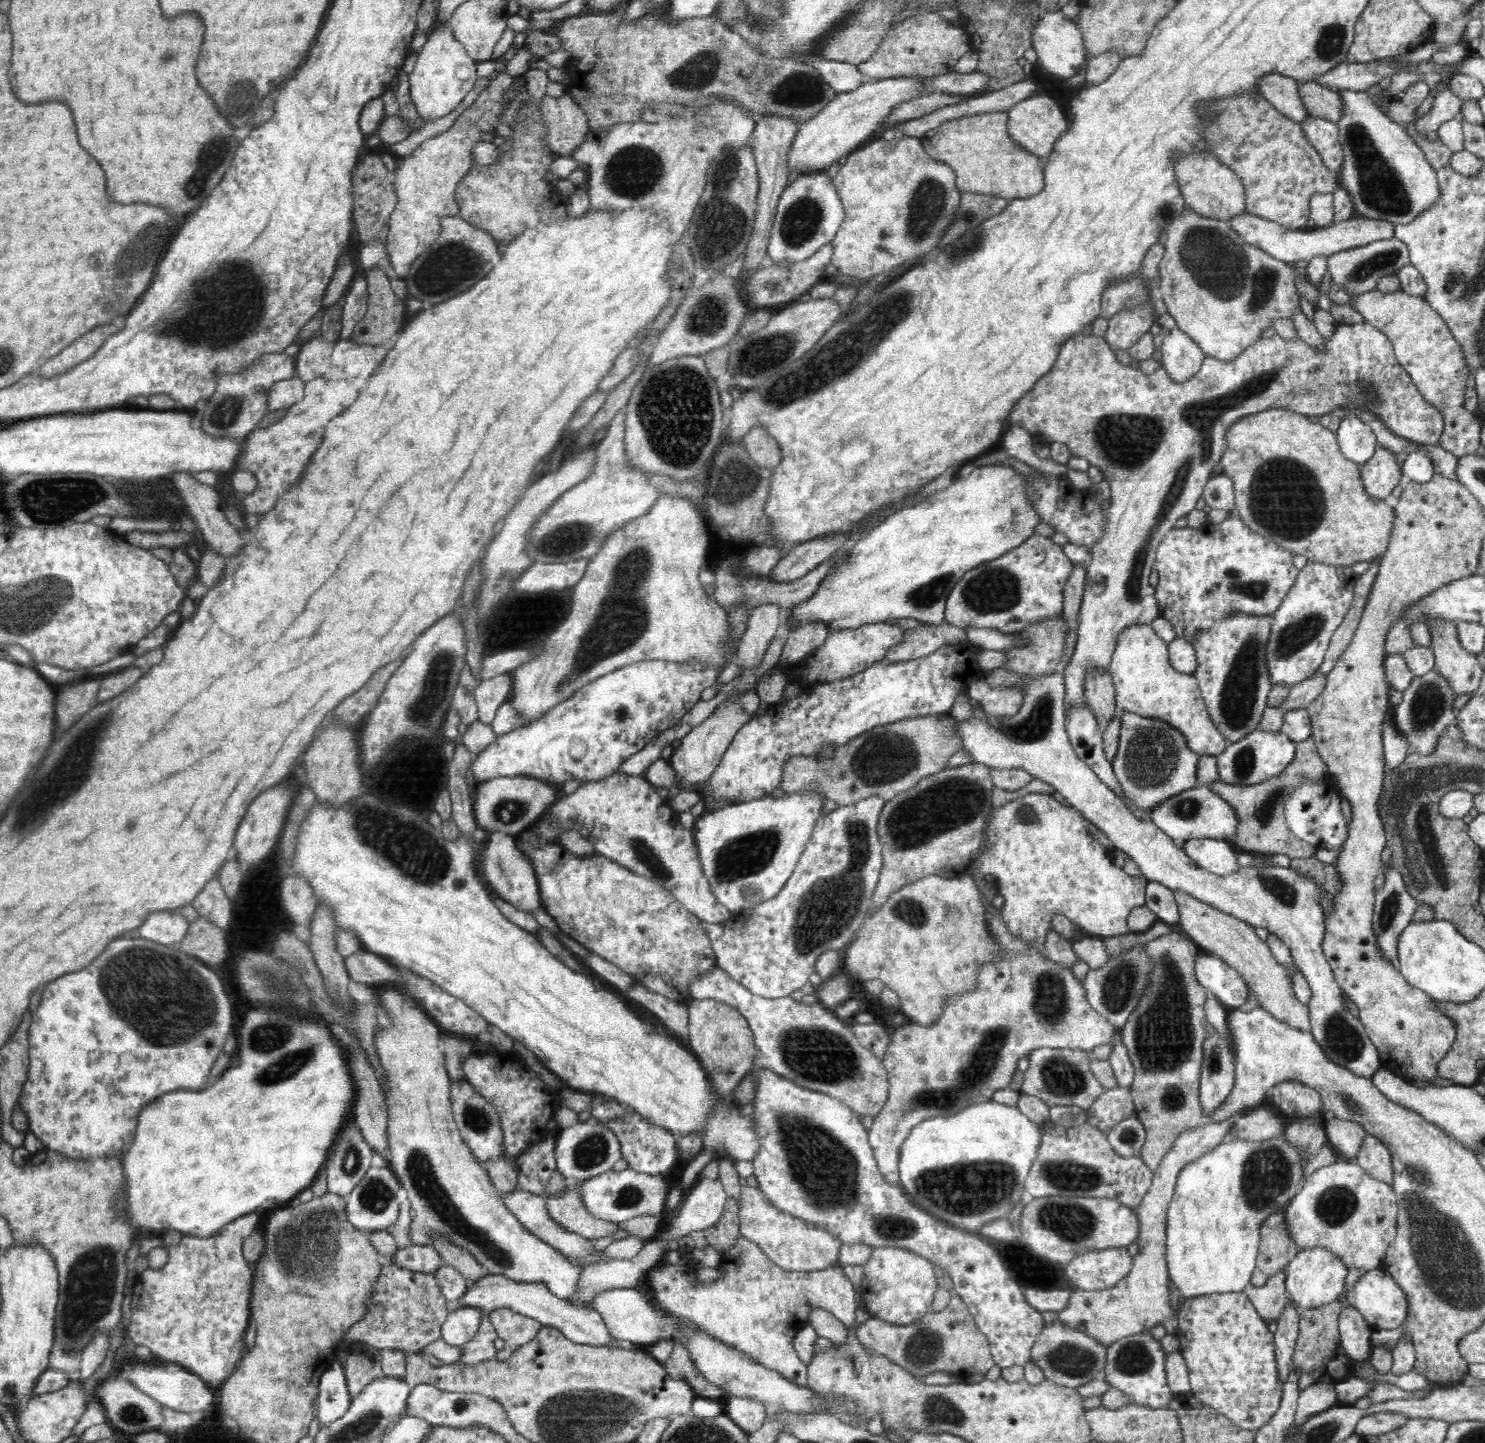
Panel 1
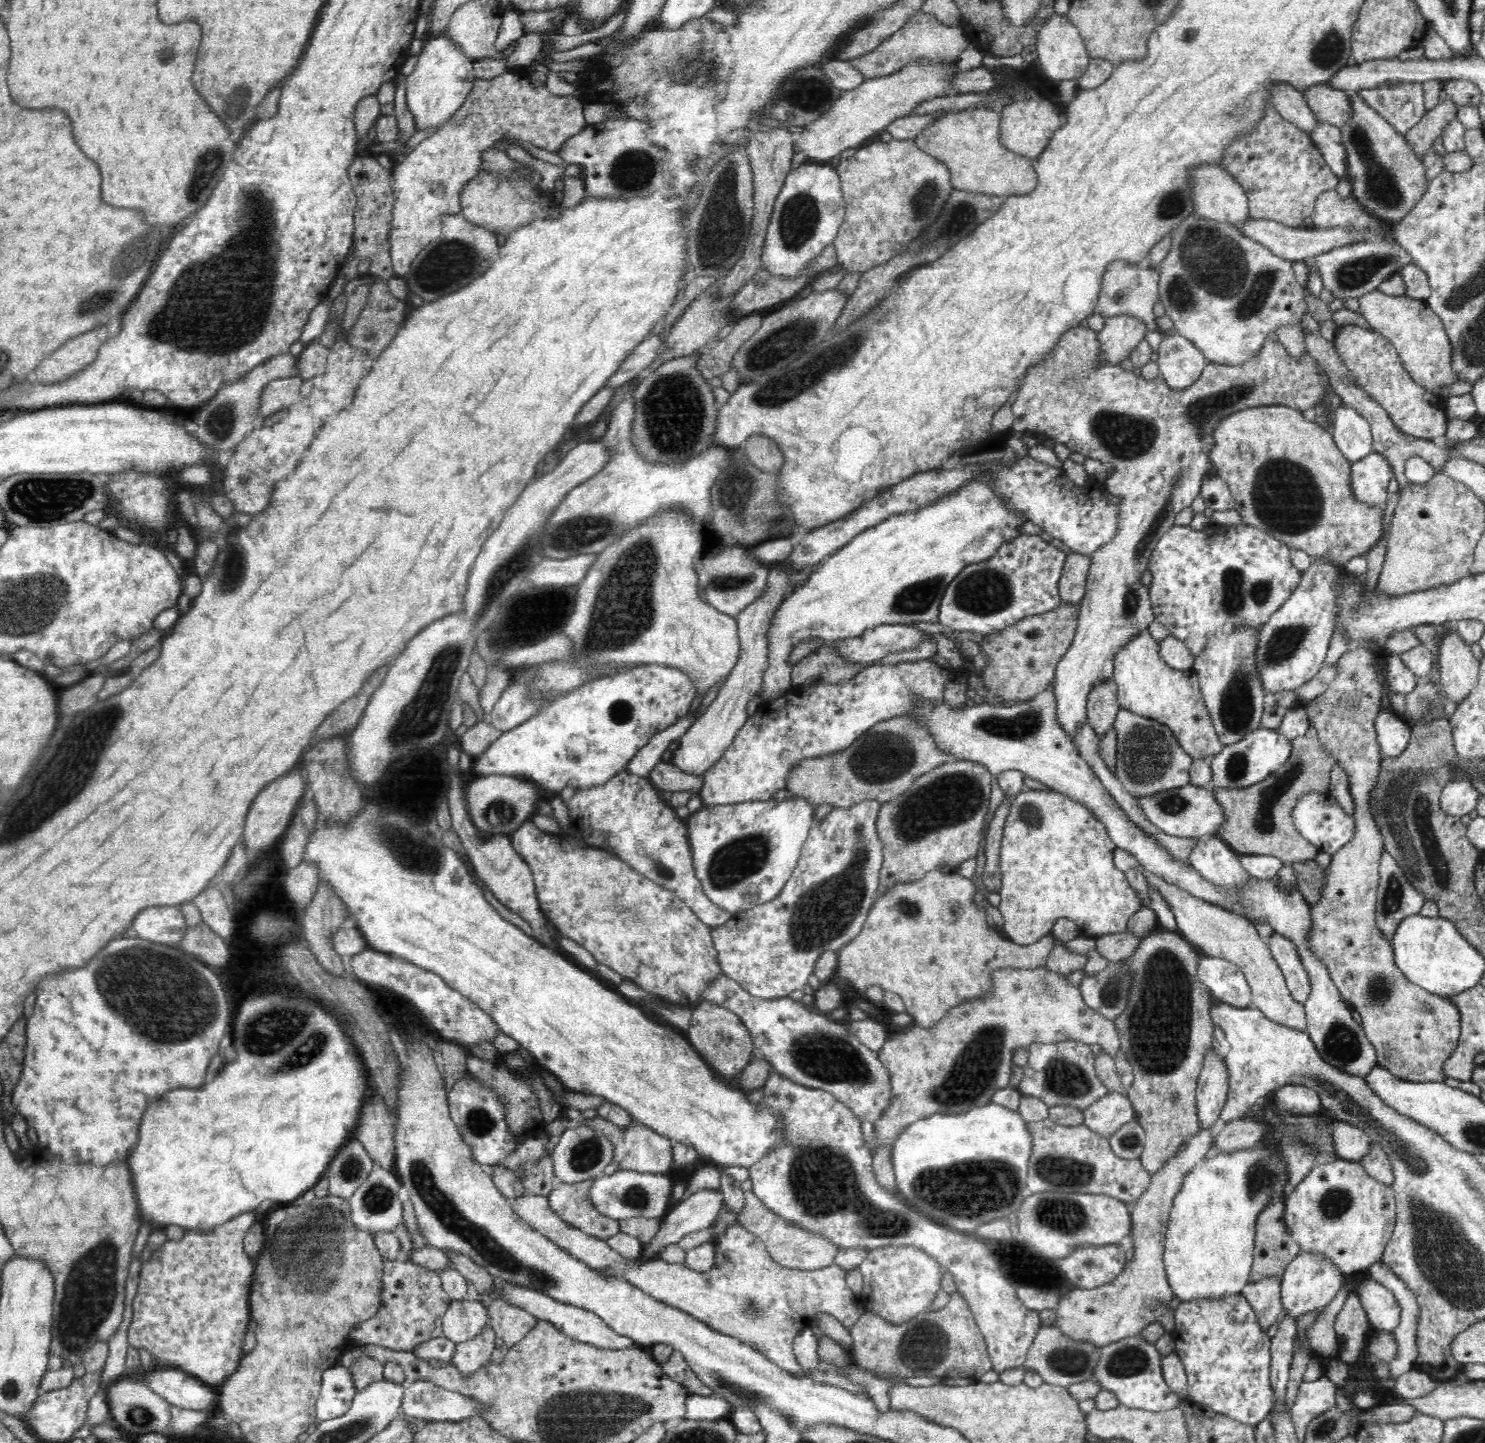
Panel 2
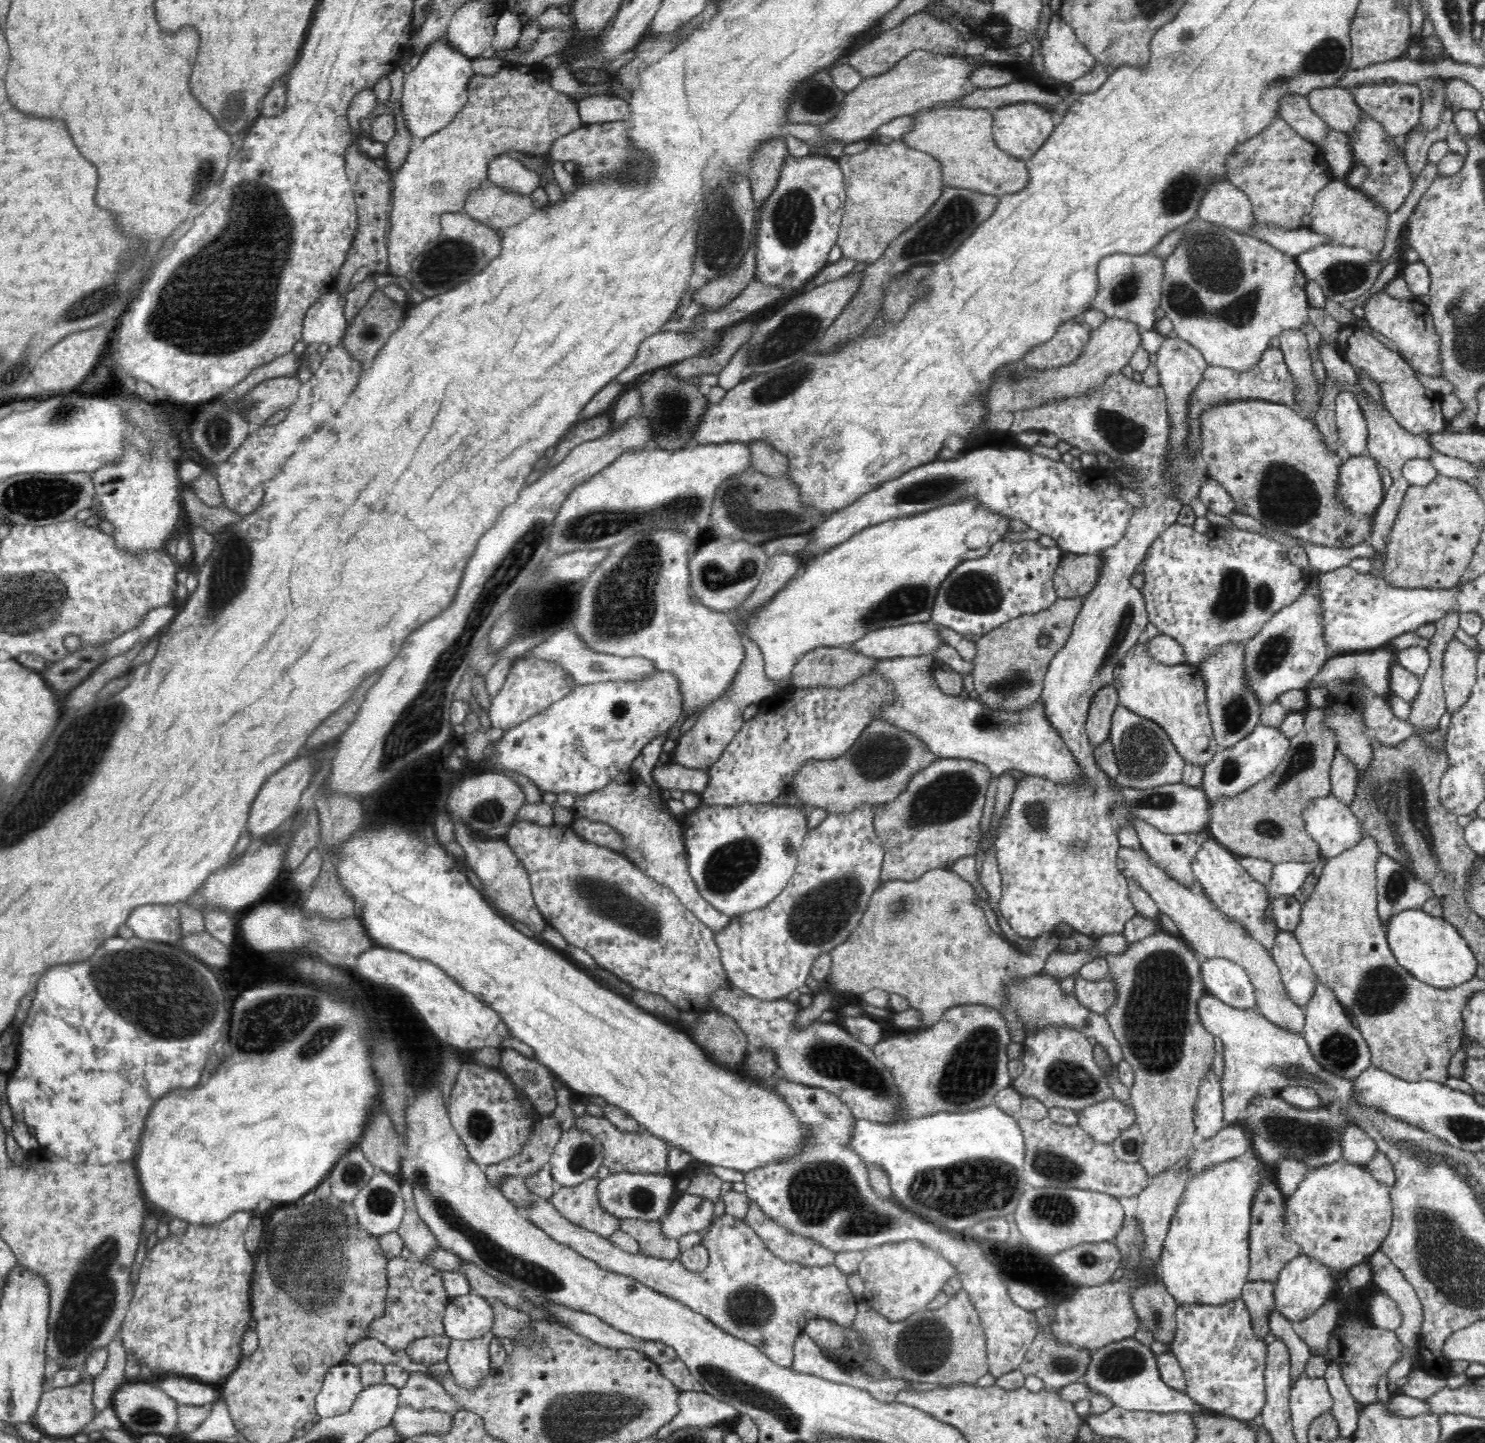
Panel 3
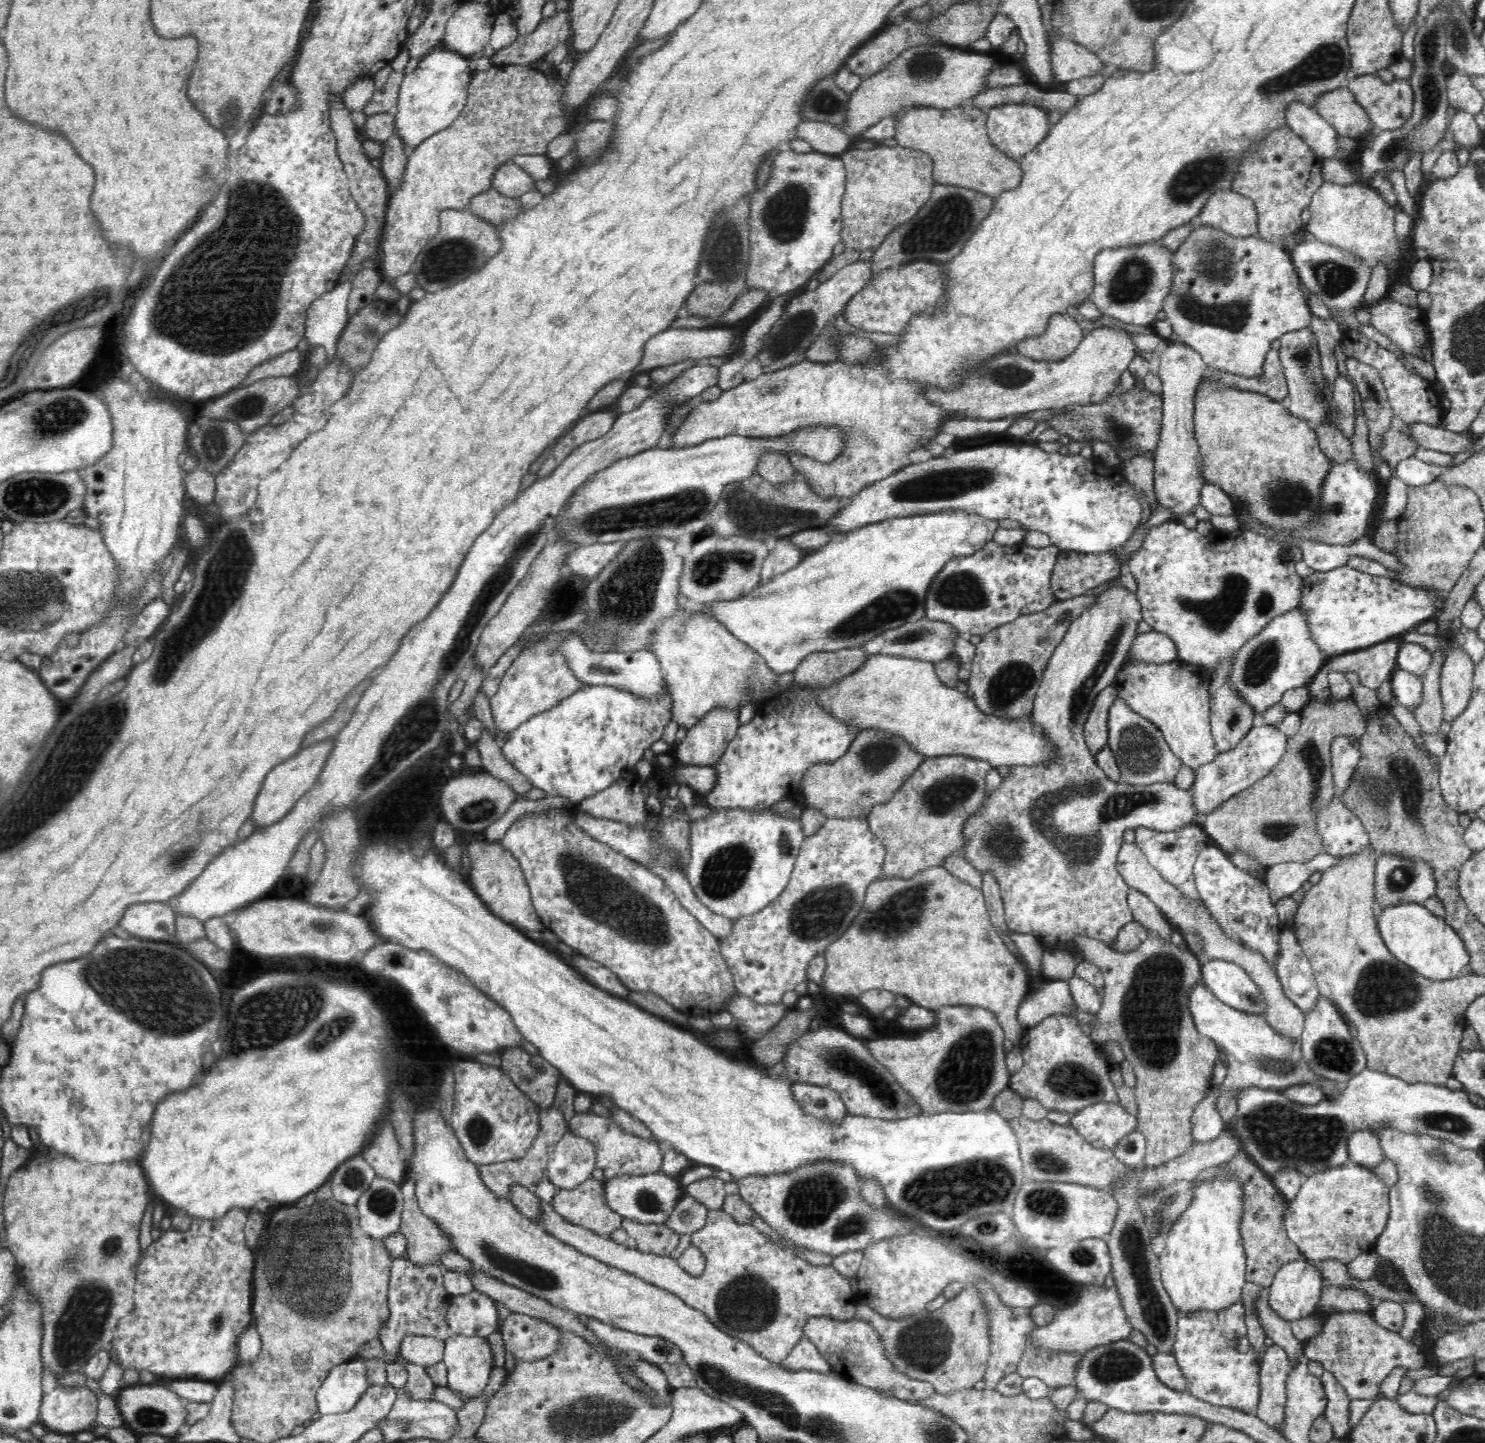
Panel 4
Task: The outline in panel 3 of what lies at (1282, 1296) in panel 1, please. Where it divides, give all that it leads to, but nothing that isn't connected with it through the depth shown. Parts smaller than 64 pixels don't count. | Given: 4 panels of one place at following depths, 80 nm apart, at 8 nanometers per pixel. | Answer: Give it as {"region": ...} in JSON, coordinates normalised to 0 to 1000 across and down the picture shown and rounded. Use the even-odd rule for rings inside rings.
{"region":[[[841,887],[836,897],[842,910],[843,922],[848,929],[855,923],[855,909],[859,907],[858,895],[858,888]]]}

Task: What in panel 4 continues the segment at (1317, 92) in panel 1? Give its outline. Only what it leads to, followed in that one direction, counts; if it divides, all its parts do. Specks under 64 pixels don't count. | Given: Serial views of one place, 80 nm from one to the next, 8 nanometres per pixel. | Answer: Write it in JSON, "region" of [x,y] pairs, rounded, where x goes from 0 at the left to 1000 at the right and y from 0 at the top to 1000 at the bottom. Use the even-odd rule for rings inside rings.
{"region":[[[906,59],[889,65],[885,75],[900,89],[902,94],[914,96],[924,89],[923,80],[914,72]]]}

